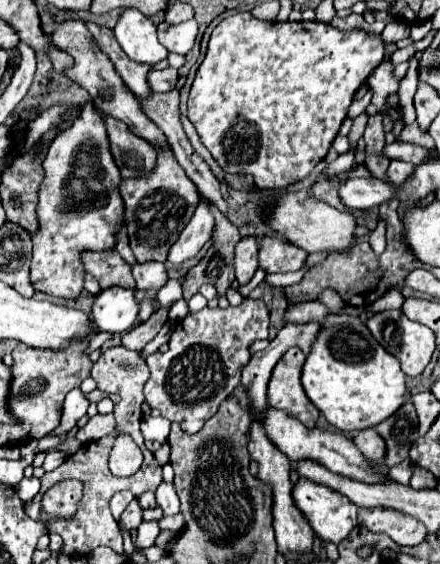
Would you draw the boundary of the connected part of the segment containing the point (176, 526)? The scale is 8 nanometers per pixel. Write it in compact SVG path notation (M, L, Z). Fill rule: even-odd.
M177 513L175 517L161 517L159 519L159 525L161 529L171 529L171 531L179 531L184 526L184 518L181 513Z

